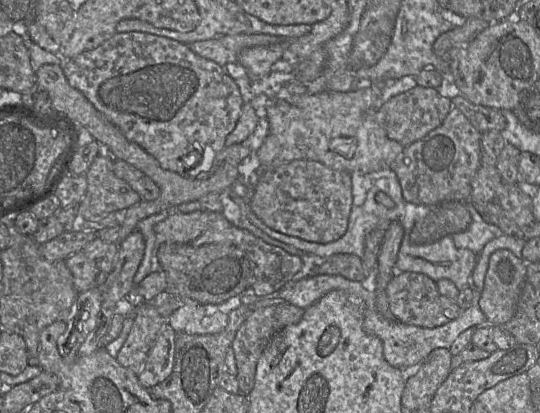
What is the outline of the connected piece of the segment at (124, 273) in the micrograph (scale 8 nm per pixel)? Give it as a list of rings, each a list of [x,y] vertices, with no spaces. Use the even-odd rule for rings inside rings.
[[[137,230],[120,242],[115,266],[108,273],[105,282],[98,287],[103,301],[117,303],[134,287],[133,279],[144,251],[145,240],[142,233]]]

